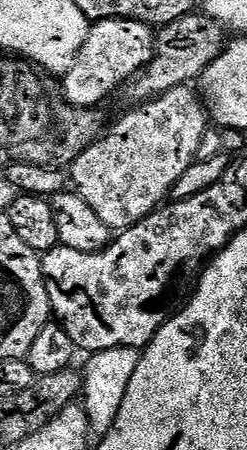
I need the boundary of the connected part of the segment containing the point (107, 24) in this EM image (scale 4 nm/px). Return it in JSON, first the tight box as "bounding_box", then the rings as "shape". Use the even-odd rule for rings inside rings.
{"bounding_box":[60,18,156,107],"shape":[[[99,18],[89,27],[86,43],[60,82],[62,95],[74,106],[101,107],[114,89],[125,87],[154,57],[156,34],[135,18]]]}

